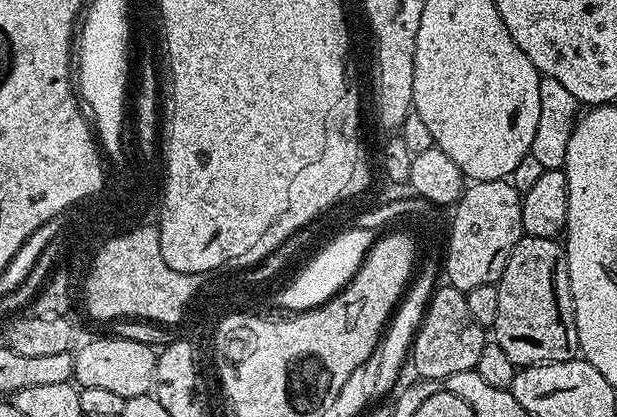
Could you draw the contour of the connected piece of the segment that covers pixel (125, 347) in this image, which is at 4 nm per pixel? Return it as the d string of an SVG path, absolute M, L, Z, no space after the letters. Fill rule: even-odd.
M105 336L102 340L93 340L90 344L83 345L81 349L76 349L73 358L73 380L81 388L100 386L112 390L114 394L123 394L127 401L136 396L146 395L152 389L156 365L157 352L151 345L144 344L141 340L124 340L121 336Z

